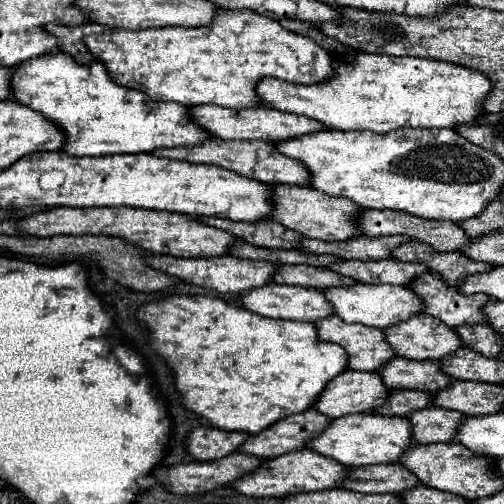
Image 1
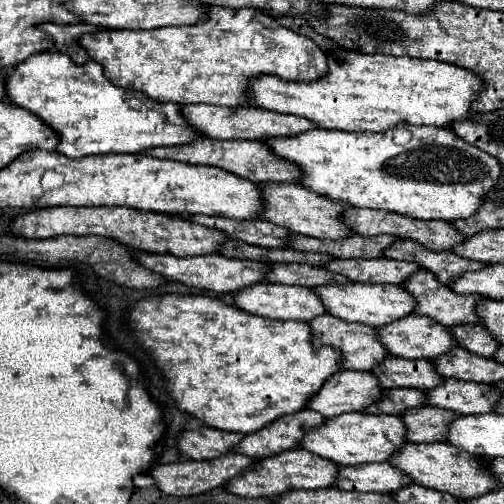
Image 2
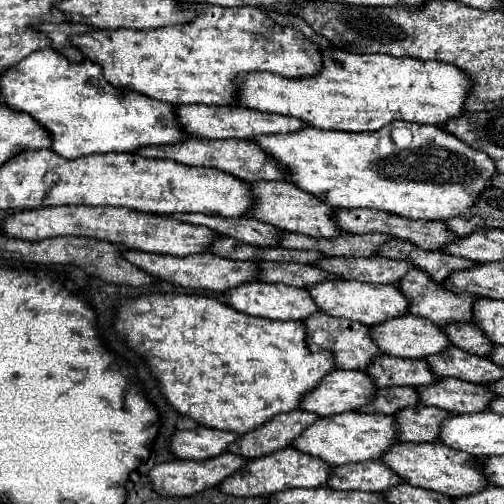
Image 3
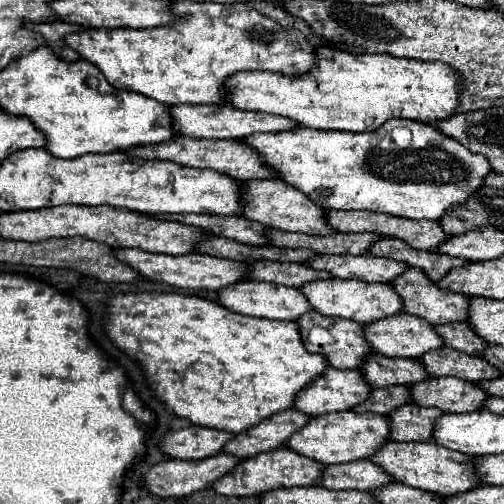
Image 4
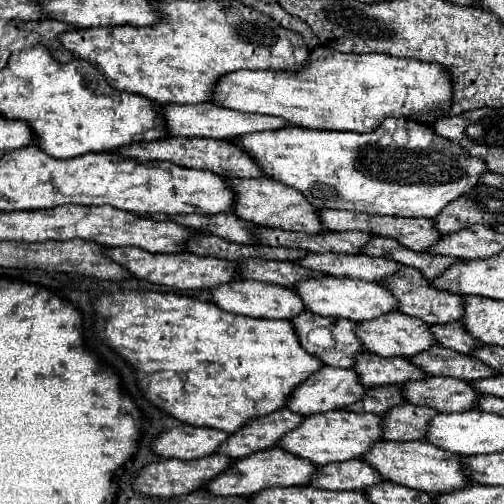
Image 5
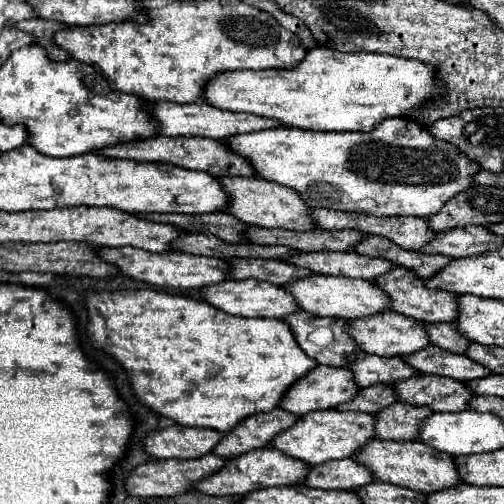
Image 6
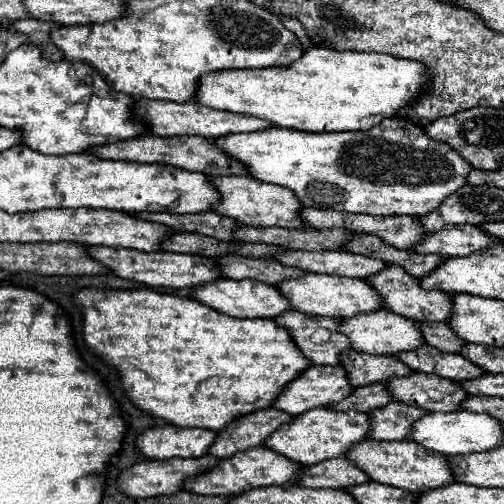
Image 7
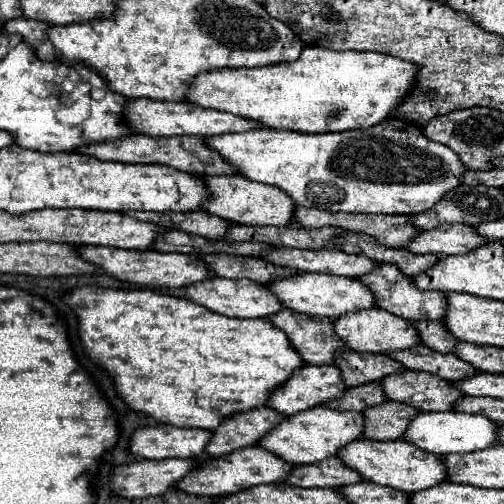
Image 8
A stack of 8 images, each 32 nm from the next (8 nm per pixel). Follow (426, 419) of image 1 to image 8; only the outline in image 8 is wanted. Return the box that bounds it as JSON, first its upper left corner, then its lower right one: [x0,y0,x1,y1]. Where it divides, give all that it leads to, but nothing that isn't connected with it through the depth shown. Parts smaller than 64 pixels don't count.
[364,402,418,440]

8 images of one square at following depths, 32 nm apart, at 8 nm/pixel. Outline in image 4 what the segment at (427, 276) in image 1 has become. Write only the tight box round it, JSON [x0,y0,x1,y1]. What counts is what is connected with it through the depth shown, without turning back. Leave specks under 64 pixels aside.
[390,268,468,326]

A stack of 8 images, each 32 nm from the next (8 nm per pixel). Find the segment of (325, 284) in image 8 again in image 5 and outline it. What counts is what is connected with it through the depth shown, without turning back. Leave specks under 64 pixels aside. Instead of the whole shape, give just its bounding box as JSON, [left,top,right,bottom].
[294,276,396,322]

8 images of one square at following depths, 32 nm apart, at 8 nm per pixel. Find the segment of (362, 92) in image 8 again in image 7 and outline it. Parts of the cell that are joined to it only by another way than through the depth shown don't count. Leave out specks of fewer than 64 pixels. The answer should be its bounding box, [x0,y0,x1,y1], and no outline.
[194,46,426,132]

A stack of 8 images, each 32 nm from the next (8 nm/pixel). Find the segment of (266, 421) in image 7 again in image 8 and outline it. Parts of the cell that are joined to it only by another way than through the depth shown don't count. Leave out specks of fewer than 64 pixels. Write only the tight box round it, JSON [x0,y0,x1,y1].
[206,408,282,458]

